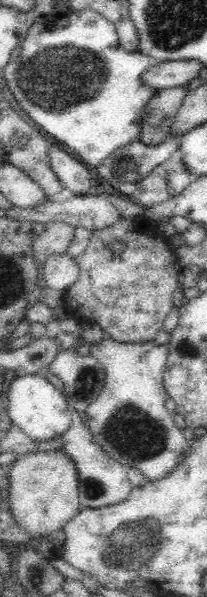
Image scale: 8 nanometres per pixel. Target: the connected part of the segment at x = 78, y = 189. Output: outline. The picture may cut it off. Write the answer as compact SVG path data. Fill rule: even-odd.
M50 144L48 153L50 165L64 189L69 189L75 196L93 193L90 173L84 164L76 161L75 157L60 149L60 146L56 144Z

